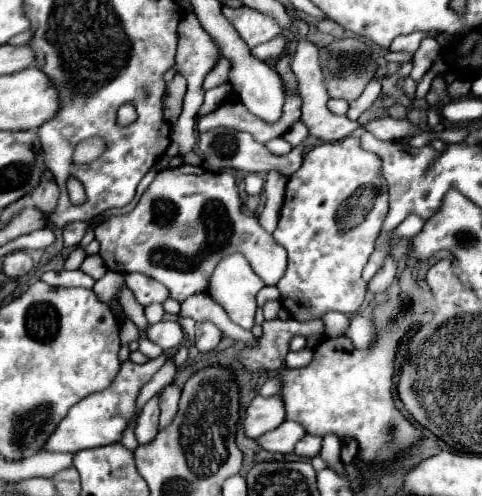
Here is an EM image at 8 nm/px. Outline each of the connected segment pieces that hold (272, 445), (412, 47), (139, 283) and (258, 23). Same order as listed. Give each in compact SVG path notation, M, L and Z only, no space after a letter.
M291 420L283 422L279 428L263 434L259 438L259 444L265 448L265 450L271 450L271 452L281 452L281 454L289 454L293 452L297 440L301 440L301 436L305 436L305 428L301 424L295 424Z
M415 32L415 34L409 34L409 36L397 36L393 40L393 44L391 44L391 50L393 52L407 50L407 52L415 54L419 44L421 44L421 40L425 40L425 38L433 38L433 36L429 36L429 32Z
M125 274L125 282L141 306L149 306L155 302L161 304L165 298L169 298L169 292L163 284L159 284L153 278L147 278L143 274Z
M223 6L223 16L233 24L239 36L247 40L249 46L259 46L263 42L273 40L273 36L281 34L281 26L275 22L273 16L263 14L249 6L239 6L239 8Z

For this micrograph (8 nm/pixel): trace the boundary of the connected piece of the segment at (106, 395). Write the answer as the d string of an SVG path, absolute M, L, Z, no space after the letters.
M161 356L157 360L149 360L147 364L141 364L141 366L133 364L133 362L125 362L109 388L83 398L69 410L69 414L61 420L61 424L57 426L53 436L47 440L43 450L75 454L85 448L99 448L99 446L119 442L123 432L137 418L137 396L139 396L141 388L153 378L153 374L165 364L165 360L167 358Z

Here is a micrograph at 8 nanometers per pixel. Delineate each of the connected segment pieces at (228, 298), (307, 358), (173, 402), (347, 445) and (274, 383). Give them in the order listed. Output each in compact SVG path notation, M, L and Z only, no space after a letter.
M231 254L231 256L225 256L213 276L211 276L211 284L209 284L209 290L207 294L225 308L225 312L229 314L229 318L239 324L241 328L245 330L251 330L253 324L255 324L255 310L257 310L257 302L255 302L255 296L257 292L263 288L263 280L253 272L253 268L249 266L249 262L241 256L241 254Z
M304 348L299 351L289 351L287 354L287 360L285 360L285 366L289 368L303 368L307 366L309 362L313 359L313 350Z
M169 384L161 390L161 394L159 394L159 408L161 408L161 424L159 426L161 428L165 428L177 414L179 396L181 396L181 390L175 384Z
M345 438L343 446L341 446L341 460L343 460L343 464L353 462L355 456L357 456L357 442L351 440L351 438Z
M273 376L273 378L269 378L265 384L263 384L263 388L261 388L261 396L273 396L273 394L279 394L281 392L281 380L277 378L277 376Z

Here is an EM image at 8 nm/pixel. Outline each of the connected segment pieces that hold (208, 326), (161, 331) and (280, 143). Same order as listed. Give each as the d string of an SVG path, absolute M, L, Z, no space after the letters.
M213 322L195 324L195 346L199 348L199 352L215 350L219 340L221 340L221 330Z
M161 320L157 324L149 324L145 330L145 338L149 338L153 344L161 346L163 350L177 348L183 340L183 328L177 322Z
M275 138L271 142L265 144L273 154L289 154L291 152L291 144L285 138Z

